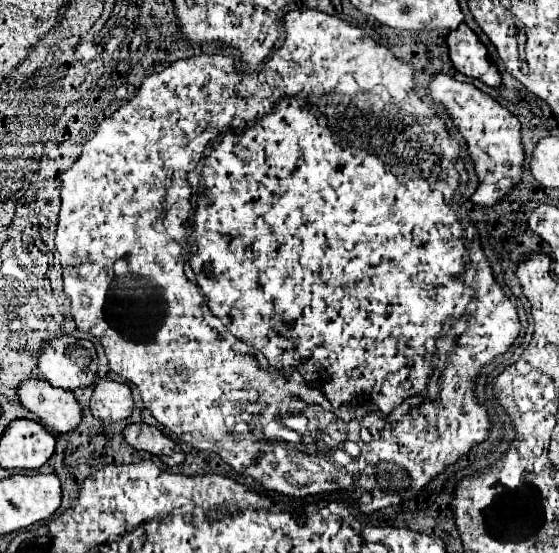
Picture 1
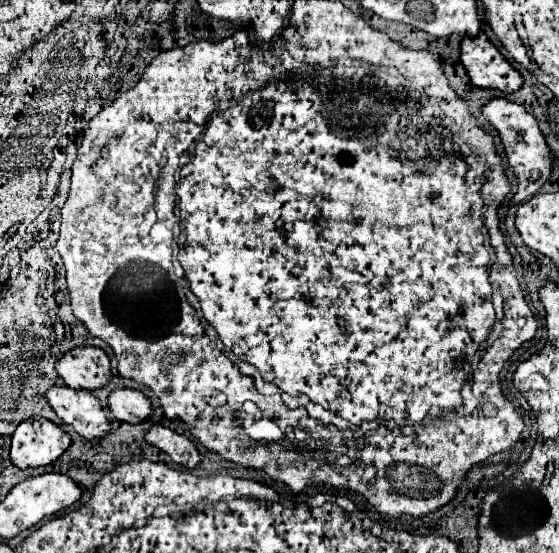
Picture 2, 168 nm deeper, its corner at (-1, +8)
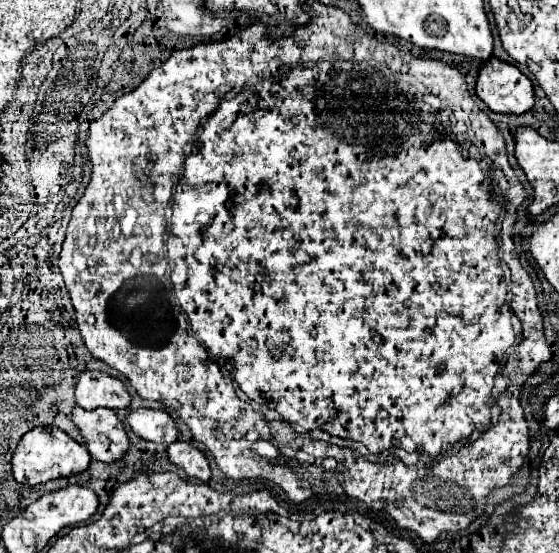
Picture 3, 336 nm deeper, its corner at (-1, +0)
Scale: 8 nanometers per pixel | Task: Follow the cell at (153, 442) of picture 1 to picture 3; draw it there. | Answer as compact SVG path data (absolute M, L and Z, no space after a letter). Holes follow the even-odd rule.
M175 441L175 443L169 445L167 453L169 453L171 463L181 467L189 477L197 477L203 483L207 483L211 479L209 461L197 447L193 447L185 441Z

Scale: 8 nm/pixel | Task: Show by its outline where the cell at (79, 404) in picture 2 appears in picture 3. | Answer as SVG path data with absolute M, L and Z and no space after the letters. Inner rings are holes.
M73 409L73 423L81 429L93 459L113 463L129 451L129 437L113 409Z

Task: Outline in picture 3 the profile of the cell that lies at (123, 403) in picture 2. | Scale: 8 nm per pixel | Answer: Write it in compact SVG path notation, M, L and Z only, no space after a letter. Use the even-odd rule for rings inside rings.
M137 409L129 415L127 421L129 421L133 433L145 441L169 445L169 443L179 439L179 431L175 427L175 421L165 411Z

